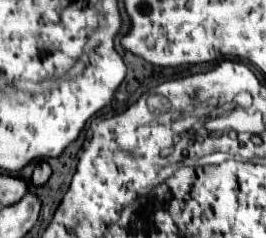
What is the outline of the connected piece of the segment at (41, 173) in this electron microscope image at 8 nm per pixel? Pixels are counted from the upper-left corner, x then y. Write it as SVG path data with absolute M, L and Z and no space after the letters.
M46 162L36 164L34 174L32 174L32 184L34 184L34 186L44 186L44 184L48 182L50 174L52 174L52 170L50 170L50 166L48 166Z

